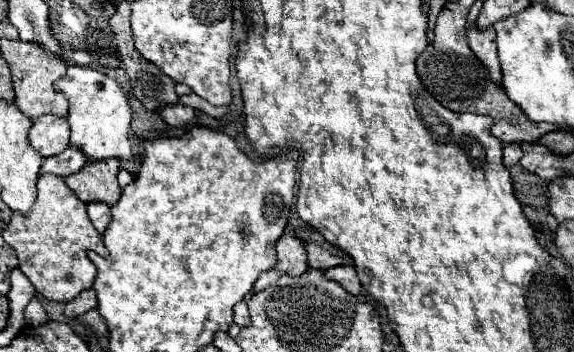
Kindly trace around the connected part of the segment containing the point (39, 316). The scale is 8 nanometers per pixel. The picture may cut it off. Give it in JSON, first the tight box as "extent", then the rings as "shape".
{"extent":[25,297,49,325],"shape":[[[33,297],[31,303],[27,305],[27,309],[25,309],[25,321],[29,325],[41,325],[41,323],[47,323],[49,321],[49,317],[47,317],[47,313],[41,307],[41,303],[39,303],[37,297]]]}

